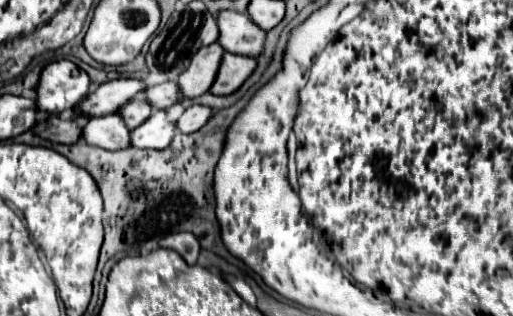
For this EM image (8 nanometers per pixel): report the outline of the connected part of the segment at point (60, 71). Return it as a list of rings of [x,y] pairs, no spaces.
[[[53,61],[41,71],[37,85],[37,107],[47,113],[75,109],[89,91],[89,77],[71,61]]]

